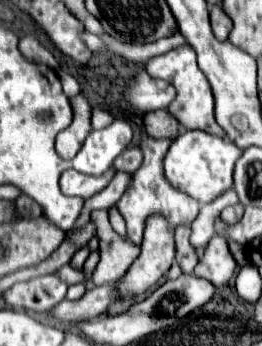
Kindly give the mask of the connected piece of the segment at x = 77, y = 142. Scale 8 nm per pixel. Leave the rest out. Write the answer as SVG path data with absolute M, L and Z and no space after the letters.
M73 96L71 98L71 106L73 106L73 122L67 130L63 130L57 136L55 142L55 150L63 159L71 159L83 146L87 134L91 132L91 106L83 96Z

